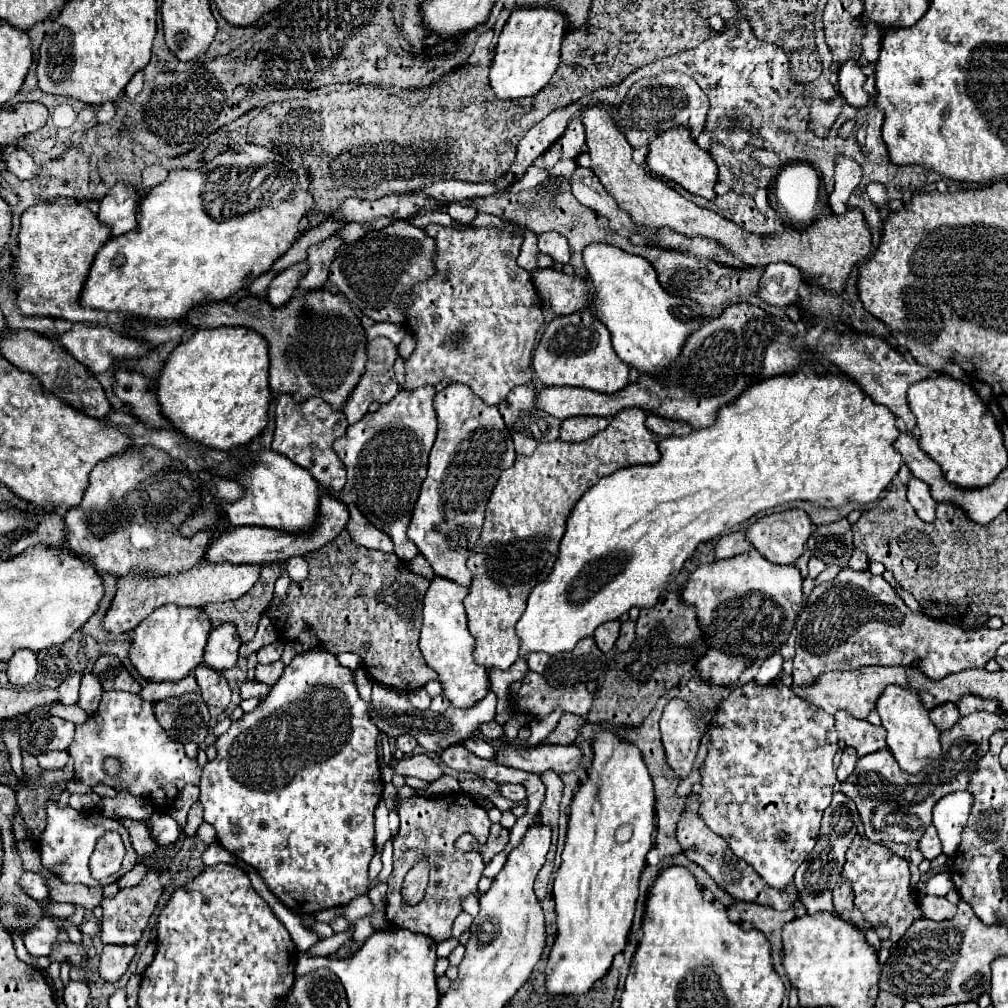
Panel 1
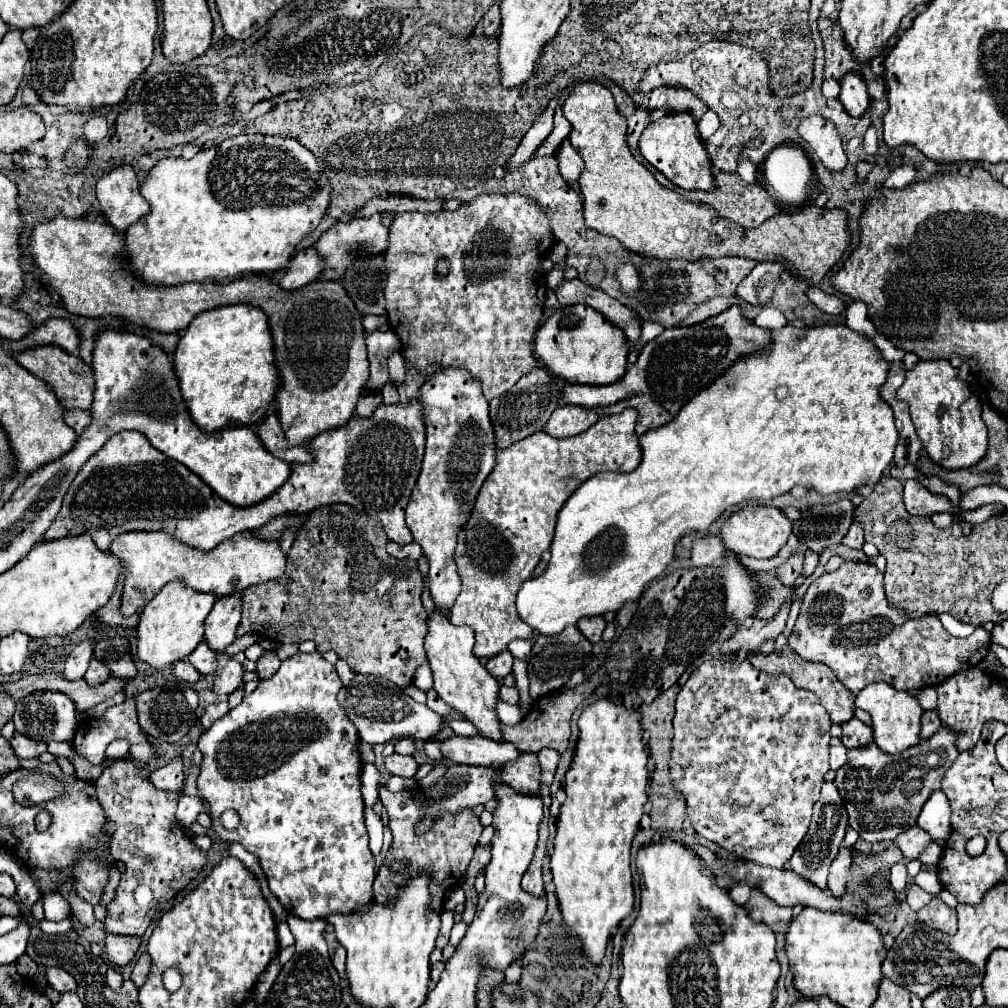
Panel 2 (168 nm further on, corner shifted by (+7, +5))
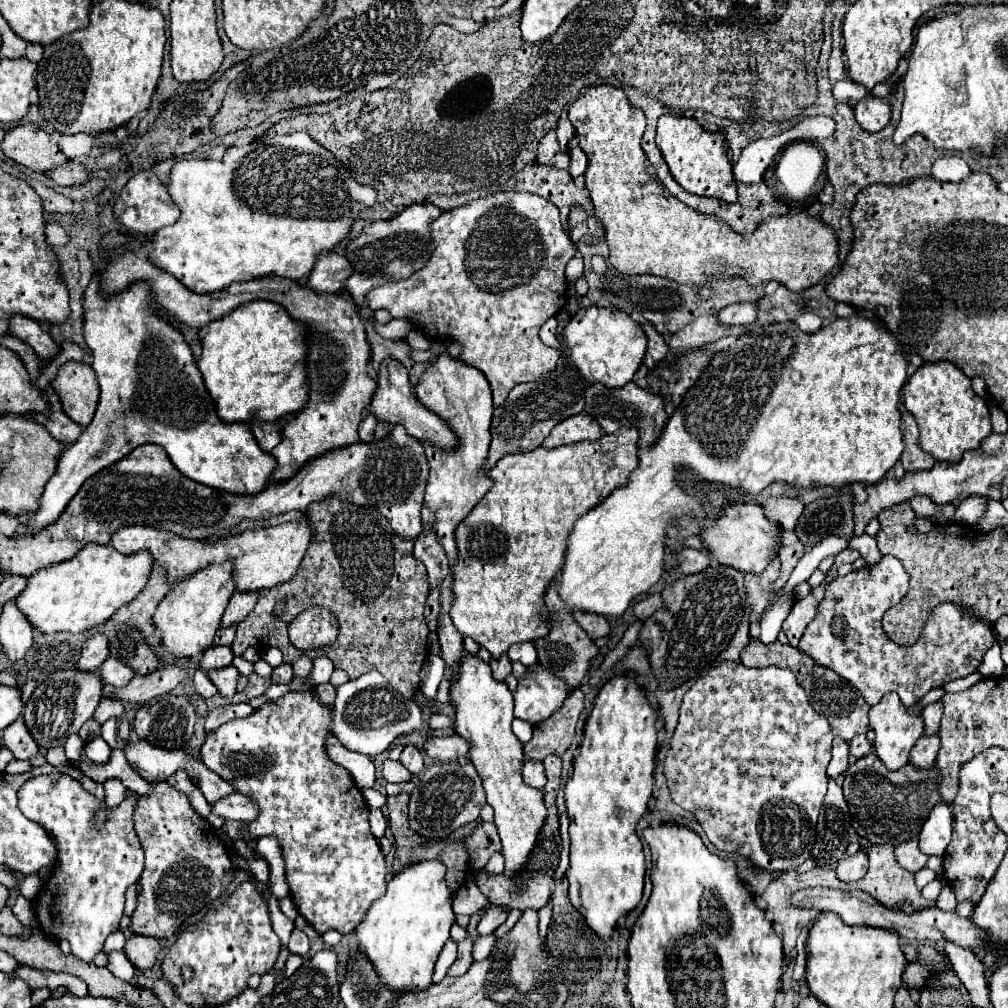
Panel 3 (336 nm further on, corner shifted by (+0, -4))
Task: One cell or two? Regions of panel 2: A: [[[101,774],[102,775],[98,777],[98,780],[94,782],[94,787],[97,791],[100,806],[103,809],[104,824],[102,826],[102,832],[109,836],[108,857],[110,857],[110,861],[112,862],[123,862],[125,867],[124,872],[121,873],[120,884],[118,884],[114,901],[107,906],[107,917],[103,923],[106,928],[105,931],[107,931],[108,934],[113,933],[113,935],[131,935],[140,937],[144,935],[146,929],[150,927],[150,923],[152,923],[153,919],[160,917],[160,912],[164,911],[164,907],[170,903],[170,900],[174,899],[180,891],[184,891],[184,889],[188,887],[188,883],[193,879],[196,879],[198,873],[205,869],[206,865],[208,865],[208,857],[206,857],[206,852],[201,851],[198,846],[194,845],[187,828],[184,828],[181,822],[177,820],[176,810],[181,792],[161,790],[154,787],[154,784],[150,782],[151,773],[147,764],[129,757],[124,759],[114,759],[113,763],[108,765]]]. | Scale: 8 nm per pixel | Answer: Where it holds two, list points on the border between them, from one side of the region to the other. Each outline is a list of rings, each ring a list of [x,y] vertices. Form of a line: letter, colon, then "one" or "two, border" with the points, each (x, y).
A: one

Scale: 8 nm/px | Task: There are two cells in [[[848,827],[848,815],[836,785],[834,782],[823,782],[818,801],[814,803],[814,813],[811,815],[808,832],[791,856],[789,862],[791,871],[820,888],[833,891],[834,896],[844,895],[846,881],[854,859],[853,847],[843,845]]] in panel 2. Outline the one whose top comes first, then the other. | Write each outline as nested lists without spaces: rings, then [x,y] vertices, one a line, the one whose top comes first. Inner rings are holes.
[[[823,782],[818,801],[814,803],[814,813],[811,815],[808,832],[802,838],[800,845],[794,850],[790,859],[791,871],[802,878],[808,879],[820,888],[827,888],[827,877],[831,864],[843,846],[844,836],[849,827],[848,815],[844,802],[834,782]]]
[[[841,846],[841,850],[838,850],[830,866],[827,877],[827,889],[833,891],[834,896],[844,895],[846,881],[854,859],[853,852],[853,847]]]

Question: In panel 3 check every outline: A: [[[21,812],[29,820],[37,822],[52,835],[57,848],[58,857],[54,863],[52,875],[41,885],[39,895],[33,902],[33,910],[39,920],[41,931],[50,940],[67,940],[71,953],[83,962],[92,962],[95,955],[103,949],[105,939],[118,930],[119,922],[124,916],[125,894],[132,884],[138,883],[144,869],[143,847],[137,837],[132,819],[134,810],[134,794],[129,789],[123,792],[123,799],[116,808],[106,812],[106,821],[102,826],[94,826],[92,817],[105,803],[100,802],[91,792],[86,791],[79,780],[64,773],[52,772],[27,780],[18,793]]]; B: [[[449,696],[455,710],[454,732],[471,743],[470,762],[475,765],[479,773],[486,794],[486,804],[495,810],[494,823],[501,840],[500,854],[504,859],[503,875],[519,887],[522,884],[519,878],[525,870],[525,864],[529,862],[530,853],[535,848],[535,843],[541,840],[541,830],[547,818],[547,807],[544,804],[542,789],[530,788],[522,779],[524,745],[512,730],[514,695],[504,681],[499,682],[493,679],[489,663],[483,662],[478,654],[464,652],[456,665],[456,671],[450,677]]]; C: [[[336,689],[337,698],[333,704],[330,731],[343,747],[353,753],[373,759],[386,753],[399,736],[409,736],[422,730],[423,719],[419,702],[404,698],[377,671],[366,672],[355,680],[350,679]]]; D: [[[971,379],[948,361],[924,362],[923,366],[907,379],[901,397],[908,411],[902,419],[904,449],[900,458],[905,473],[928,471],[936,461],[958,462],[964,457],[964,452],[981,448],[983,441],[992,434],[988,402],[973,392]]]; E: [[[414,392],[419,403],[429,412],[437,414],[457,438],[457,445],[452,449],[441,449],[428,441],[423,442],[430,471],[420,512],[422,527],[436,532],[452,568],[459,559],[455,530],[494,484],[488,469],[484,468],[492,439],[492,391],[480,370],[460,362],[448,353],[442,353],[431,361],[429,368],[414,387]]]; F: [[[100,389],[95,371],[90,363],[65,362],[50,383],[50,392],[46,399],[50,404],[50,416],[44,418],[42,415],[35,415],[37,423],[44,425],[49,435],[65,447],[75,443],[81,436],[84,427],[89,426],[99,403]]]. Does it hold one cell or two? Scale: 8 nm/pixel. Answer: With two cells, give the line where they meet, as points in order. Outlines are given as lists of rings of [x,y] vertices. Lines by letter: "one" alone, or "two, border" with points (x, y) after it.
A: one
B: one
C: one
D: two, border (908, 413), (914, 418), (918, 428), (918, 444), (936, 460)
E: one
F: two, border (50, 392), (53, 392), (58, 398), (61, 409), (83, 427)

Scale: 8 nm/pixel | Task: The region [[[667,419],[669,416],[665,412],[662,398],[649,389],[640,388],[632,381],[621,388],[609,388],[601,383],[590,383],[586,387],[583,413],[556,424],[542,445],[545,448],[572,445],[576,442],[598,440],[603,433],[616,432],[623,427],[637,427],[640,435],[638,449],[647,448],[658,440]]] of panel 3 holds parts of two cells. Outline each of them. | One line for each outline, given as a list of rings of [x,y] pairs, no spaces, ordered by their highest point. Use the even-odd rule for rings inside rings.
[[[632,381],[621,388],[609,388],[601,383],[587,384],[583,413],[592,416],[604,433],[616,432],[623,427],[637,427],[640,435],[638,449],[647,448],[657,441],[669,419],[662,398]]]
[[[581,413],[556,424],[542,445],[545,448],[555,448],[576,442],[598,440],[603,433],[603,429],[592,416]]]

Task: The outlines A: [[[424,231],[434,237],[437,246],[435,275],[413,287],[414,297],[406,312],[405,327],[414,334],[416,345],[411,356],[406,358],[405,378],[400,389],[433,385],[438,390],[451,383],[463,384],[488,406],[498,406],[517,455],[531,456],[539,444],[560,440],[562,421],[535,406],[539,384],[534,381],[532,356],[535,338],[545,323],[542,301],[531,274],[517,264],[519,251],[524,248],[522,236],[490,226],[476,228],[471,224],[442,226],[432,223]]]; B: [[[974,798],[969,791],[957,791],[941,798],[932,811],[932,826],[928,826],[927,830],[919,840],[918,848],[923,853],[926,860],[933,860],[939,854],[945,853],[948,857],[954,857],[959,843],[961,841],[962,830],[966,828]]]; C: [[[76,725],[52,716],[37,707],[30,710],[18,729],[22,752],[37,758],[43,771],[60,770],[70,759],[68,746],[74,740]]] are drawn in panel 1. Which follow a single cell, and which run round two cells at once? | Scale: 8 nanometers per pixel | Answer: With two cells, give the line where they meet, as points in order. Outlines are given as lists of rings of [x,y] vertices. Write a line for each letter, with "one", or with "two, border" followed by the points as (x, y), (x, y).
A: two, border (534, 381), (516, 385), (498, 405)
B: two, border (932, 825), (936, 830), (943, 852)
C: two, border (66, 750), (46, 751), (37, 758)

